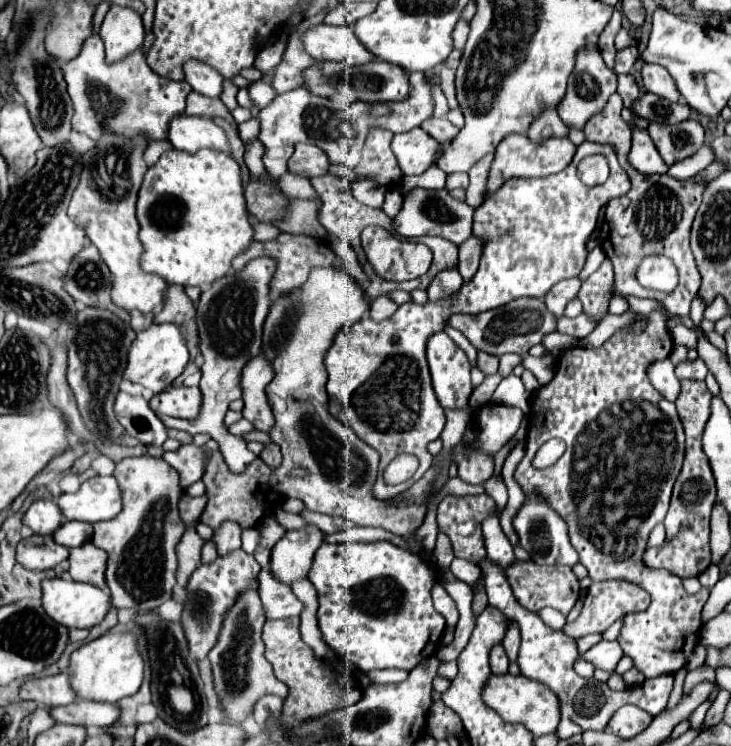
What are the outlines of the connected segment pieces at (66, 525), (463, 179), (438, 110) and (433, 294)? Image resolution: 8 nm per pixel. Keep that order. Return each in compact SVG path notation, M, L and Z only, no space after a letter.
M63 521L63 525L53 533L53 539L63 547L79 547L91 539L91 525L81 521Z
M451 173L451 175L447 175L445 187L447 187L449 191L451 191L451 189L457 189L457 187L467 189L467 187L469 187L469 177L467 177L467 173Z
M433 87L433 99L435 99L435 111L433 111L433 115L435 117L445 117L449 113L449 107L447 107L447 99L445 99L441 87Z
M457 267L441 271L441 273L435 275L435 279L431 281L431 285L427 287L429 301L437 301L441 297L449 297L449 293L455 293L461 285L463 285L463 279L461 279Z

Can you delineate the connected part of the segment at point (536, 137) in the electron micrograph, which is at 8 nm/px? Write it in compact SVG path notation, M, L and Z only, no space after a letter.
M547 109L537 121L533 121L531 129L527 131L527 137L531 143L543 143L549 137L567 137L569 129L567 125L557 117L557 111Z

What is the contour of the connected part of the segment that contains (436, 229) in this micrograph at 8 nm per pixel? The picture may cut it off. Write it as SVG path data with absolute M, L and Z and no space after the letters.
M415 187L409 193L403 195L403 203L399 213L393 217L393 229L399 235L443 235L445 239L453 241L455 245L459 245L461 241L465 241L473 231L473 207L469 207L463 201L457 201L449 195L447 189L421 189Z

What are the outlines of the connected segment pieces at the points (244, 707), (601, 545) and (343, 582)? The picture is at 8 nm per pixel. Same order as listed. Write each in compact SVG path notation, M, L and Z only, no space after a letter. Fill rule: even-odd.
M245 591L237 599L237 603L229 609L223 629L217 637L215 647L209 651L209 661L213 667L213 689L219 699L219 709L223 713L223 723L233 723L241 725L245 719L253 715L255 703L263 695L277 695L277 697L287 697L287 685L281 683L263 657L265 643L261 641L261 629L265 623L263 607L259 601L259 593Z
M659 309L645 315L645 319L647 327L641 333L635 333L633 325L625 325L615 331L611 339L607 339L599 349L573 347L557 359L557 377L553 377L549 385L541 387L533 395L527 449L523 461L515 471L515 479L525 493L537 491L543 499L549 501L549 505L557 509L557 513L561 513L561 517L569 525L571 545L579 553L579 561L587 567L589 579L593 583L605 579L621 579L643 587L651 595L649 609L645 613L627 615L617 637L623 653L629 655L635 661L635 667L649 679L657 677L657 673L677 673L687 663L687 655L697 643L699 627L681 629L677 621L701 623L701 607L705 605L709 591L701 589L697 595L689 595L683 589L681 577L665 569L649 569L641 561L643 545L651 529L665 519L671 489L681 471L685 453L685 433L683 425L679 423L675 405L665 401L665 407L661 407L663 395L655 391L647 381L647 365L665 359L673 349L673 339L665 325L667 317ZM553 437L559 437L567 443L565 455L545 471L529 471L529 463L533 461L537 449Z
M389 541L377 543L323 543L315 553L309 575L317 589L317 619L325 643L335 649L347 663L357 665L361 671L371 669L405 669L411 671L423 657L431 655L445 629L445 619L435 611L431 601L431 587L437 573L431 571L417 555L399 549Z

